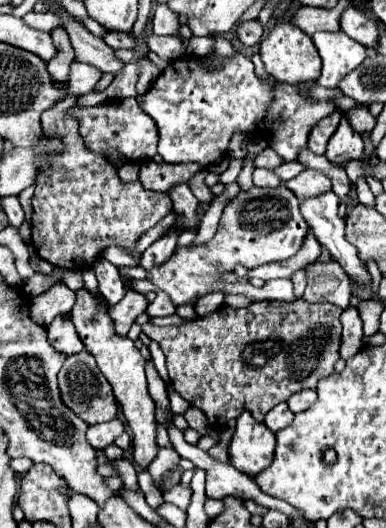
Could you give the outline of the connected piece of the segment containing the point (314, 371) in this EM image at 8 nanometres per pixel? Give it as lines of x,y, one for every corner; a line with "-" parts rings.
299,298
299,300
295,300
295,302
277,302
277,300
271,302
271,300
265,300
265,302
253,302
253,304
249,304
247,308
239,308
239,310
229,308
229,306
221,306
219,310
215,310
215,312
211,312
211,314
207,314
207,316
199,316
197,320
193,320
193,322
189,322
189,324
183,324
183,326
163,326
163,328
159,328
159,326
153,326
153,324
143,324
143,332
145,332
149,338
157,340
159,346
161,346
161,350
165,352
169,378
173,380
177,392
179,392
191,406
203,410
203,412
207,414
207,418
209,418
209,424
215,426
215,420
217,420
217,422
223,422
223,414
225,414
227,420
231,420
231,418
239,418
239,414
245,412
245,410
253,412
255,420
263,420
265,414
267,414
273,406
277,406
279,402
285,402
285,400
287,400
291,394
295,394
297,390
315,388
317,382
319,382
321,378
333,374
333,366
335,366
335,362
339,360
339,346
341,346
341,330
343,330
341,320
339,320
341,312
343,312
341,308
337,308
337,306
329,304
329,302
311,304
311,302
305,302
303,298

